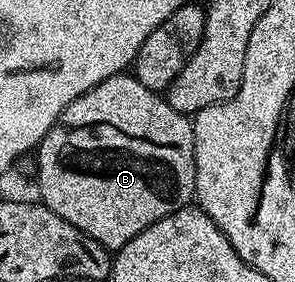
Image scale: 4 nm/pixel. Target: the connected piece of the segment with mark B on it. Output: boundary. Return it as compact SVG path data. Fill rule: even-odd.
M132 73L107 77L107 81L99 81L99 85L87 89L87 93L83 93L83 97L71 101L71 105L67 105L67 109L63 109L63 113L55 121L53 128L42 137L41 146L35 151L35 158L38 165L39 189L41 190L40 202L53 210L59 217L63 217L63 221L75 225L75 229L79 229L87 237L99 241L99 245L103 245L105 250L110 253L116 253L123 245L127 245L127 241L131 241L131 237L135 237L139 233L143 233L143 229L155 225L155 221L175 213L181 207L190 206L195 195L195 149L193 148L192 118L171 109L169 100L164 94L147 89L147 85L143 85Z

